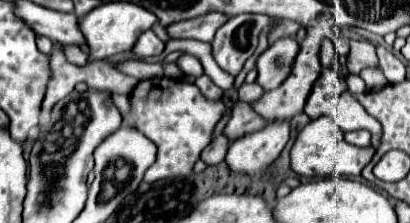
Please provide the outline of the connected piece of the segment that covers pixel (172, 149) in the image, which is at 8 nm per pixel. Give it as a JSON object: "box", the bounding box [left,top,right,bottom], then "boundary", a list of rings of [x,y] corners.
{"box":[122,77,226,181],"boundary":[[[154,77],[140,81],[130,93],[130,113],[124,115],[122,125],[132,125],[144,133],[158,147],[154,165],[146,171],[144,181],[158,181],[166,177],[184,177],[192,173],[200,151],[212,141],[216,123],[226,113],[222,99],[206,99],[194,83],[172,77]]]}

